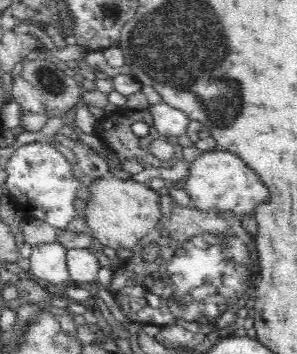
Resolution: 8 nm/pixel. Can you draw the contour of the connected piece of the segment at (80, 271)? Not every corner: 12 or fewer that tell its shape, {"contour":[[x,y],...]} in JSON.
{"contour":[[88,248],[69,249],[75,284],[93,288],[102,268]]}

